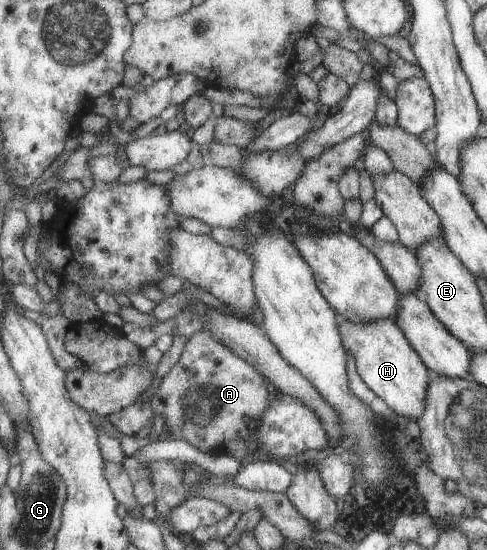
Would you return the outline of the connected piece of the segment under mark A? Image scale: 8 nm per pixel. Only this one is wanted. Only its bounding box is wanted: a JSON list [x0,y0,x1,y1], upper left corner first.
[108,329,278,453]

